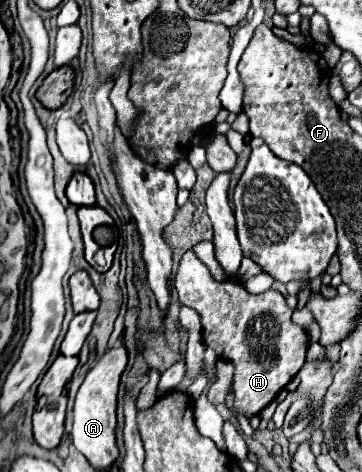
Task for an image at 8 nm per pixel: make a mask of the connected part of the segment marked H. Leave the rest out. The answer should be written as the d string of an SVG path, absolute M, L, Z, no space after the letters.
M193 250L183 254L175 280L179 302L193 308L201 318L203 344L235 366L235 412L247 418L259 414L301 370L309 346L307 332L291 320L293 310L285 304L285 296L275 290L249 294L235 280L217 282Z

